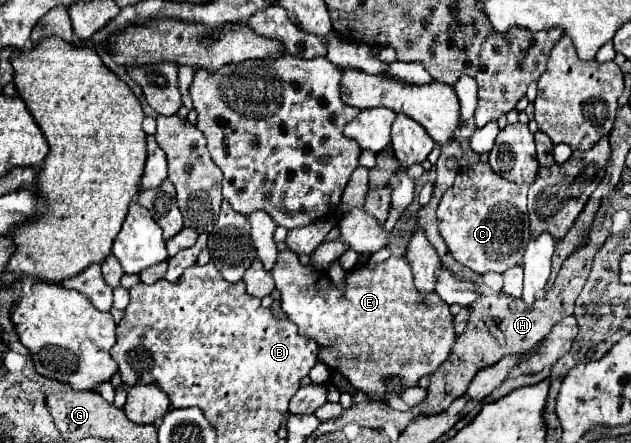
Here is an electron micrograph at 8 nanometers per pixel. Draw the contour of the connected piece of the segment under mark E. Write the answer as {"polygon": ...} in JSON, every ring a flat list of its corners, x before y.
{"polygon":[[283,250,277,254,277,262,271,270,275,288,281,294,281,308,289,316,291,322,299,326,301,336,313,338,321,348,319,360,333,370,339,370,357,390,365,392,369,398,387,400,385,398,385,376,399,376,403,386,417,386,419,378,437,370,449,356,451,346,457,338,453,328,453,316,449,316,449,306,435,294,419,294,413,284,413,274,405,258,389,258,377,266,357,266,347,272,339,266,339,260,329,268,329,276,317,272,315,268,303,266,291,250]]}

